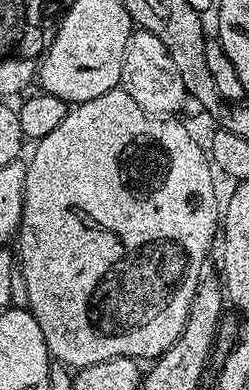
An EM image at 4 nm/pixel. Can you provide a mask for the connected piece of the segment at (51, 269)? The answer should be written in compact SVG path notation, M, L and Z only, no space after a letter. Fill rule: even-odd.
M107 91L102 97L94 97L85 103L75 104L68 116L46 137L35 144L36 152L32 160L27 160L24 172L24 208L20 214L18 240L18 275L24 278L24 291L28 294L27 310L42 328L42 337L46 337L49 356L57 364L69 369L79 369L102 361L126 357L137 361L155 361L160 358L186 329L190 317L190 305L200 280L205 278L204 266L208 263L208 254L212 251L212 242L218 239L218 224L222 211L216 207L216 183L212 180L214 168L207 150L200 148L200 143L179 123L176 117L161 117L146 113L123 91Z

